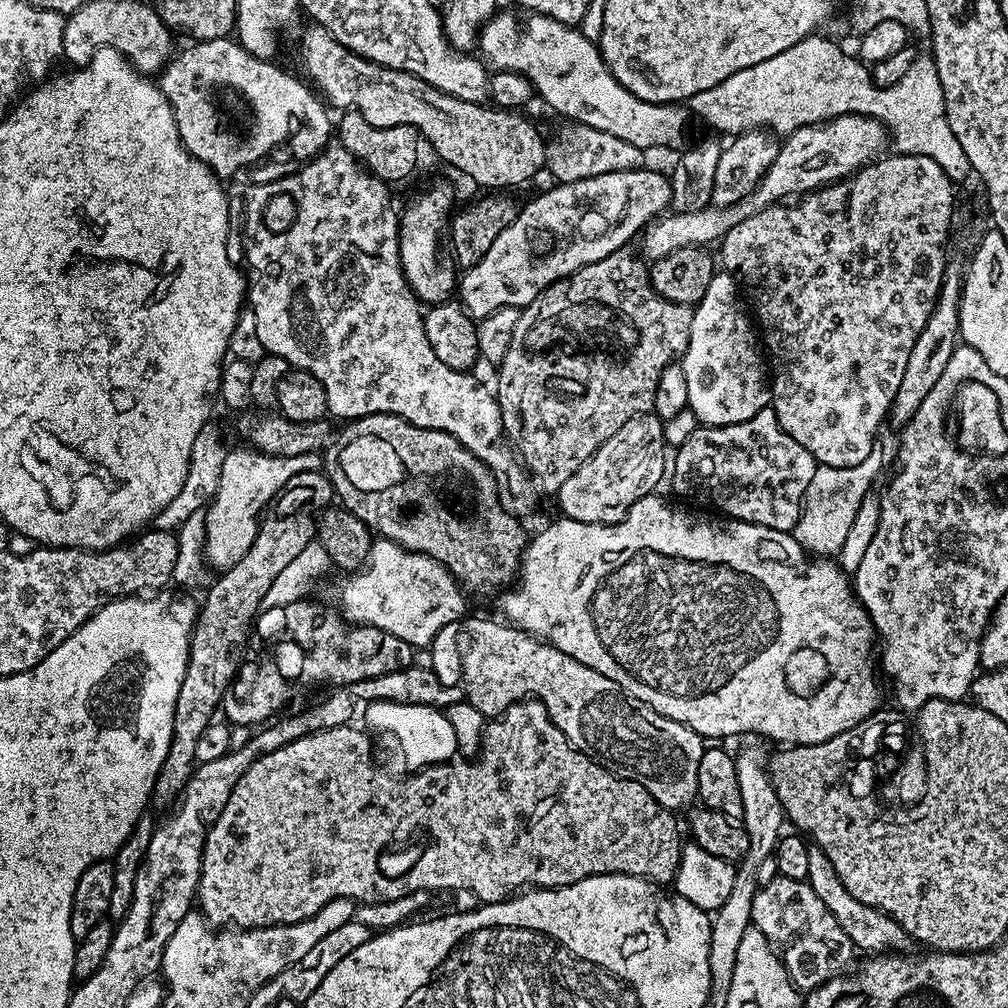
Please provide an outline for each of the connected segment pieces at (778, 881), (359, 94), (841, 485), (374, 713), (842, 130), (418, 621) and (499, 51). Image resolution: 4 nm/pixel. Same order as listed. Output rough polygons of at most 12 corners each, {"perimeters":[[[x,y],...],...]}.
{"perimeters":[[[807,880],[756,889],[752,927],[797,989],[853,967],[854,945]],[[321,24],[303,75],[372,128],[419,129],[484,190],[545,167],[516,110],[464,102],[354,54]],[[817,464],[792,537],[816,558],[842,550],[884,464]],[[372,702],[374,734],[393,734],[409,769],[453,759],[459,748],[443,709]],[[842,115],[786,136],[740,203],[664,214],[642,234],[649,261],[715,245],[763,208],[845,180],[888,129]],[[373,539],[344,619],[416,650],[465,615],[445,565]],[[504,10],[480,30],[565,121],[676,148],[689,113],[639,100],[575,27]]]}

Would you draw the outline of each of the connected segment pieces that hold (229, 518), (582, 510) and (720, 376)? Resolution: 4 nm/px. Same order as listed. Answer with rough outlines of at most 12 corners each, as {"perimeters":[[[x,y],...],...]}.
{"perimeters":[[[233,447],[206,508],[203,552],[216,570],[254,546],[260,518],[321,457]],[[630,418],[562,482],[561,513],[617,524],[666,476],[665,421]],[[736,279],[692,308],[682,365],[704,426],[770,404],[770,376]]]}

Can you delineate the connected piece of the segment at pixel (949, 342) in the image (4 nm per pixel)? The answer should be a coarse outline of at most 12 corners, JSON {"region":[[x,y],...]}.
{"region":[[949,263],[898,385],[891,423],[918,414],[958,347],[965,273]]}

